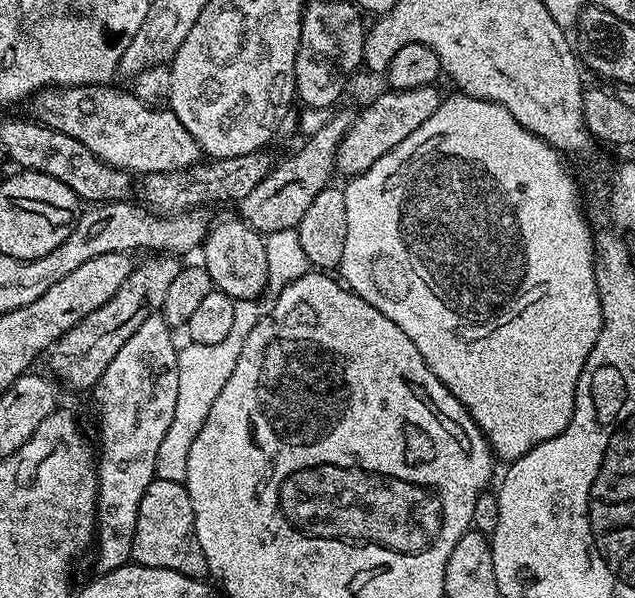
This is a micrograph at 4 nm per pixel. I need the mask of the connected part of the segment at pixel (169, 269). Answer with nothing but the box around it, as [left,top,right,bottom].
[49,253,183,392]

